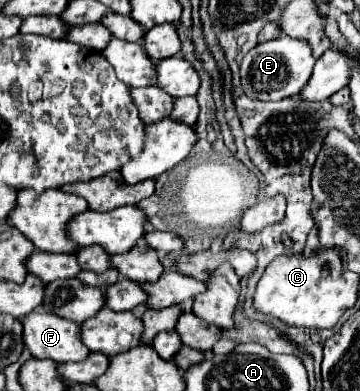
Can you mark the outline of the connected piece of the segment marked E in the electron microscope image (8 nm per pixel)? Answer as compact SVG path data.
M278 37L266 43L256 45L246 53L246 57L240 63L240 83L242 91L250 99L258 101L278 101L286 99L290 95L296 95L302 85L310 79L310 71L314 69L316 59L310 53L310 47L304 41L294 41L290 37Z

